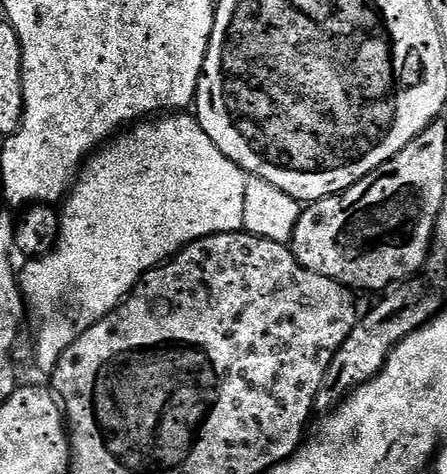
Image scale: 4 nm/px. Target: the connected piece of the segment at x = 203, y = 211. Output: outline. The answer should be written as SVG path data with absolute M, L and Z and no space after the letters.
M177 111L167 115L157 116L155 119L144 119L131 126L127 131L121 132L115 139L107 142L105 147L99 148L91 159L83 166L70 192L67 194L62 205L60 218L60 239L55 249L42 258L31 258L24 263L18 277L20 293L24 303L36 321L36 365L44 376L51 376L56 369L57 361L65 353L66 348L81 337L93 322L105 317L112 312L132 290L132 287L140 280L140 275L150 270L158 263L160 258L171 259L191 241L197 241L203 237L209 237L215 233L239 233L244 228L242 223L242 206L246 203L246 179L249 174L245 173L240 166L235 165L202 131L200 122L188 111Z

